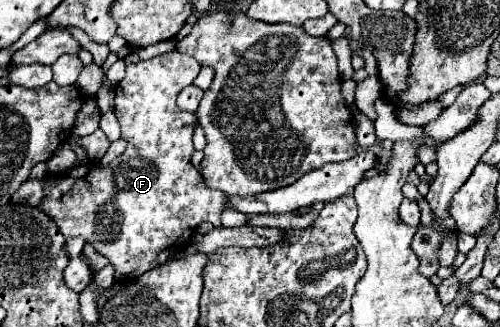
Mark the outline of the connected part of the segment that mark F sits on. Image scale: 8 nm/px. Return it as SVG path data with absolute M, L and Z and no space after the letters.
M170 51L128 65L126 77L114 87L114 115L120 121L122 137L128 141L128 149L110 165L102 167L98 163L82 163L72 167L64 175L48 175L44 179L46 191L38 207L50 215L64 239L82 237L102 257L106 257L116 271L116 281L130 281L144 271L154 269L154 265L162 265L176 253L176 247L184 239L188 247L198 223L210 221L214 227L222 227L220 213L228 203L228 195L220 189L206 187L202 175L190 163L194 151L192 133L196 125L196 115L180 111L176 107L178 93L196 79L200 69L202 65L198 65L194 57L180 51Z

